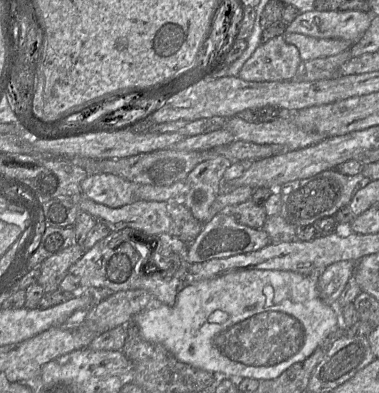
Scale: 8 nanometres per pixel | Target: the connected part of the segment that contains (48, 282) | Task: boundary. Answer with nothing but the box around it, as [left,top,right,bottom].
[37,244,85,293]

